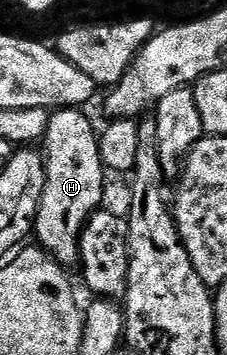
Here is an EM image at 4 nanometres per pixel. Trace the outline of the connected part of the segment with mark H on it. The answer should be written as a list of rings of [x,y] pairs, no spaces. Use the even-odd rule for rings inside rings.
[[[79,107],[52,112],[47,133],[41,142],[41,153],[45,158],[45,191],[41,195],[41,203],[35,216],[33,237],[34,240],[39,240],[38,248],[45,251],[46,256],[64,267],[70,267],[79,261],[79,238],[83,235],[83,228],[102,206],[99,204],[103,201],[105,166],[99,150],[99,137],[97,129],[95,133],[90,119],[83,112]]]

